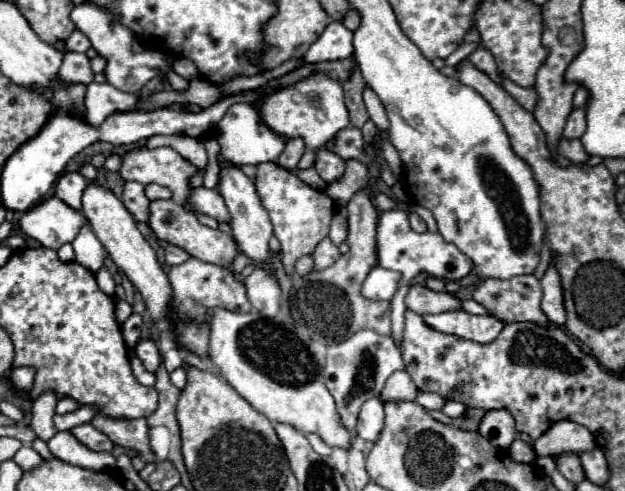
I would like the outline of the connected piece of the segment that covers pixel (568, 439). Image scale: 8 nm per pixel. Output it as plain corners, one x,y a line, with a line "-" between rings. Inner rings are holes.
559,421
555,423
543,437
533,444
536,455
539,457
559,457
563,453
581,455
585,451
593,451
597,447
595,437
589,429
581,427
573,421

